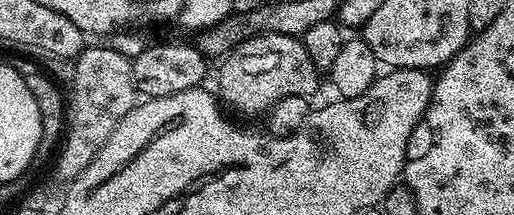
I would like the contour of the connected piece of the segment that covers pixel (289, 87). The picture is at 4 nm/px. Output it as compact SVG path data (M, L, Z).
M260 33L246 41L240 41L218 65L218 96L247 113L255 113L258 109L270 110L272 105L289 95L314 98L314 93L319 89L321 71L315 66L313 59L309 59L302 40L298 37Z

